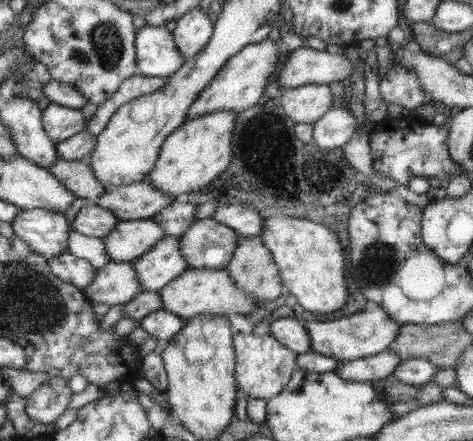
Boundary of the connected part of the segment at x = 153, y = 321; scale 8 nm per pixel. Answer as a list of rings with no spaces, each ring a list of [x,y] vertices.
[[[166,309],[150,312],[140,320],[140,327],[160,342],[168,342],[174,338],[184,328],[184,324],[186,321],[182,317]]]

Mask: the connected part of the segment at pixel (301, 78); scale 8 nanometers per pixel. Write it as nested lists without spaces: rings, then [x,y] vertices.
[[[306,46],[289,54],[277,72],[279,86],[297,87],[306,83],[342,82],[350,78],[356,66],[347,56],[329,54]]]

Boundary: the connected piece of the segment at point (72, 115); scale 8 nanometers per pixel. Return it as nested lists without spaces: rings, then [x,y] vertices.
[[[51,102],[42,110],[42,115],[44,131],[55,143],[74,137],[87,129],[84,114],[80,109]]]

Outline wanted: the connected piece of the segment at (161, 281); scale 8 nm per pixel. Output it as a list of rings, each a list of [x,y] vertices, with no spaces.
[[[178,235],[160,238],[148,252],[131,262],[137,271],[140,289],[144,291],[158,292],[168,282],[174,281],[189,270],[189,264],[180,251]]]

